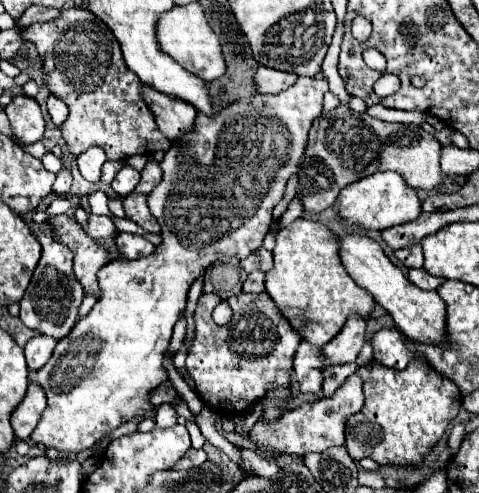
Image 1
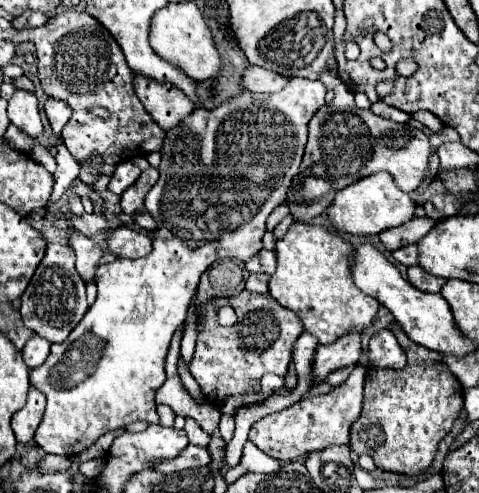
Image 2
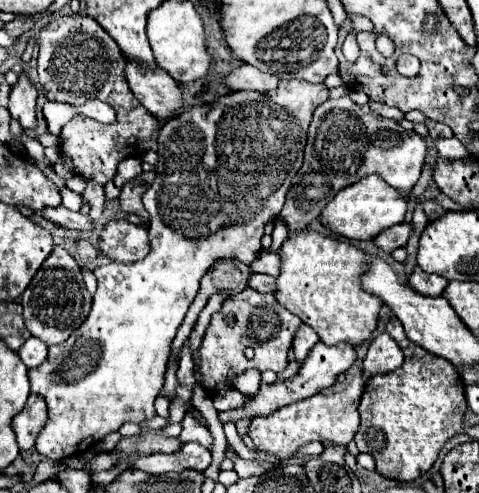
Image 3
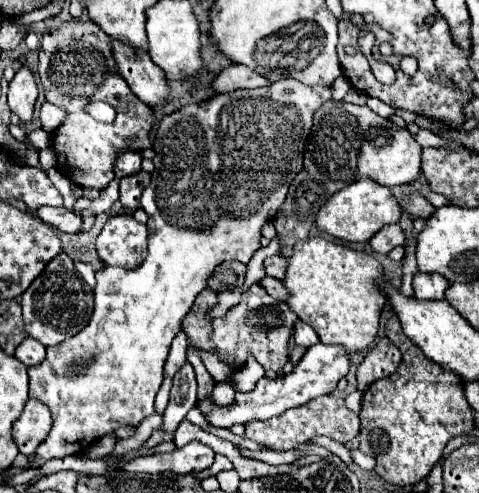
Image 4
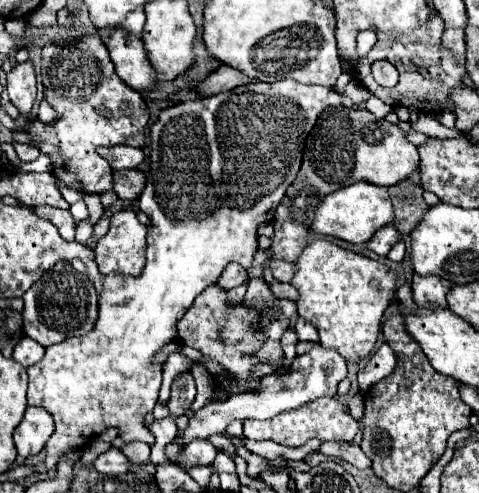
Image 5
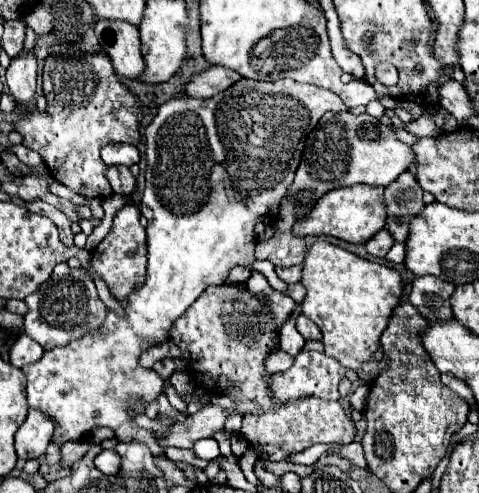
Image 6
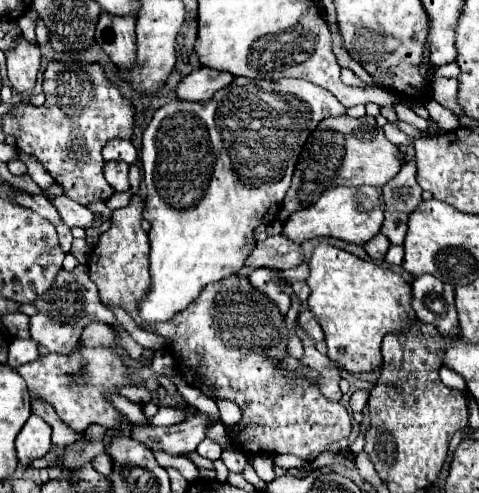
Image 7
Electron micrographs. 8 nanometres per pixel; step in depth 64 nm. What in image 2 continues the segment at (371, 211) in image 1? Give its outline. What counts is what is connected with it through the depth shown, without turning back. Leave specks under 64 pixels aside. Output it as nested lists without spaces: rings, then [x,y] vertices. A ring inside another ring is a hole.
[[[376,172],[368,178],[360,178],[358,182],[350,184],[348,188],[342,188],[334,202],[328,206],[328,220],[336,230],[354,234],[354,236],[370,236],[370,234],[380,234],[382,230],[402,226],[404,222],[414,218],[414,200],[410,194],[402,192],[390,174],[386,172]]]

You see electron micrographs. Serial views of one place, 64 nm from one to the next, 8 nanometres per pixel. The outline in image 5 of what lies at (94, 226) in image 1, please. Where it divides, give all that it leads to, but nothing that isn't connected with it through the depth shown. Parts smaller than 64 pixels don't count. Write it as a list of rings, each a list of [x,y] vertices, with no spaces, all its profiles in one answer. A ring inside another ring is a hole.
[[[38,206],[38,208],[34,208],[34,212],[40,218],[50,220],[58,228],[58,232],[60,232],[60,236],[64,240],[68,240],[68,242],[74,240],[74,228],[76,228],[76,224],[74,224],[74,218],[70,216],[68,210],[58,210],[58,208],[52,208],[52,206]]]

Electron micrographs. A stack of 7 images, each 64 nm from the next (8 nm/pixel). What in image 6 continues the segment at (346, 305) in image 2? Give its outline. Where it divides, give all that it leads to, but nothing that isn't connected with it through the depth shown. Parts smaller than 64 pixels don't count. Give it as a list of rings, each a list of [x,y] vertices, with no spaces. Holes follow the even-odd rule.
[[[318,240],[306,254],[302,284],[308,290],[302,302],[302,314],[322,330],[326,354],[336,358],[344,368],[360,370],[376,354],[380,336],[402,302],[404,284],[400,272]]]

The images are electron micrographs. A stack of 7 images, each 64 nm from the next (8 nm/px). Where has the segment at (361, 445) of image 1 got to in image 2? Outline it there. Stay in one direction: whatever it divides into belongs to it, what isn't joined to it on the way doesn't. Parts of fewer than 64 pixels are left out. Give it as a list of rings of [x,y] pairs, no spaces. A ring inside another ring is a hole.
[[[410,342],[408,364],[402,370],[368,368],[362,416],[352,426],[350,446],[358,456],[372,456],[380,470],[420,476],[430,468],[438,444],[452,430],[462,406],[462,386],[442,356]]]

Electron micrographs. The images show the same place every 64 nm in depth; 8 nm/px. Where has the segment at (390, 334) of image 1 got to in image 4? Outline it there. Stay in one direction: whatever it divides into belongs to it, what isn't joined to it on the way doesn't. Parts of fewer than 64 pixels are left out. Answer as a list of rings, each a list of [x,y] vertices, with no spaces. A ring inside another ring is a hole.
[[[382,338],[358,366],[358,390],[364,392],[372,382],[392,374],[398,368],[400,360],[400,350],[388,338]]]

